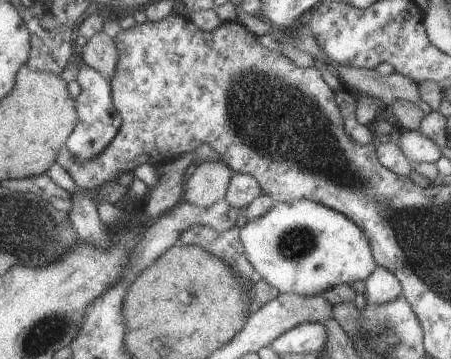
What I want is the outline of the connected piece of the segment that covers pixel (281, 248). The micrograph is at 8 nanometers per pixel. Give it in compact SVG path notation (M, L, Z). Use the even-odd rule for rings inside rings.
M310 200L274 203L264 215L235 229L259 283L265 287L274 287L280 294L320 295L324 290L340 284L352 283L358 279L364 281L377 266L366 236L350 218Z

